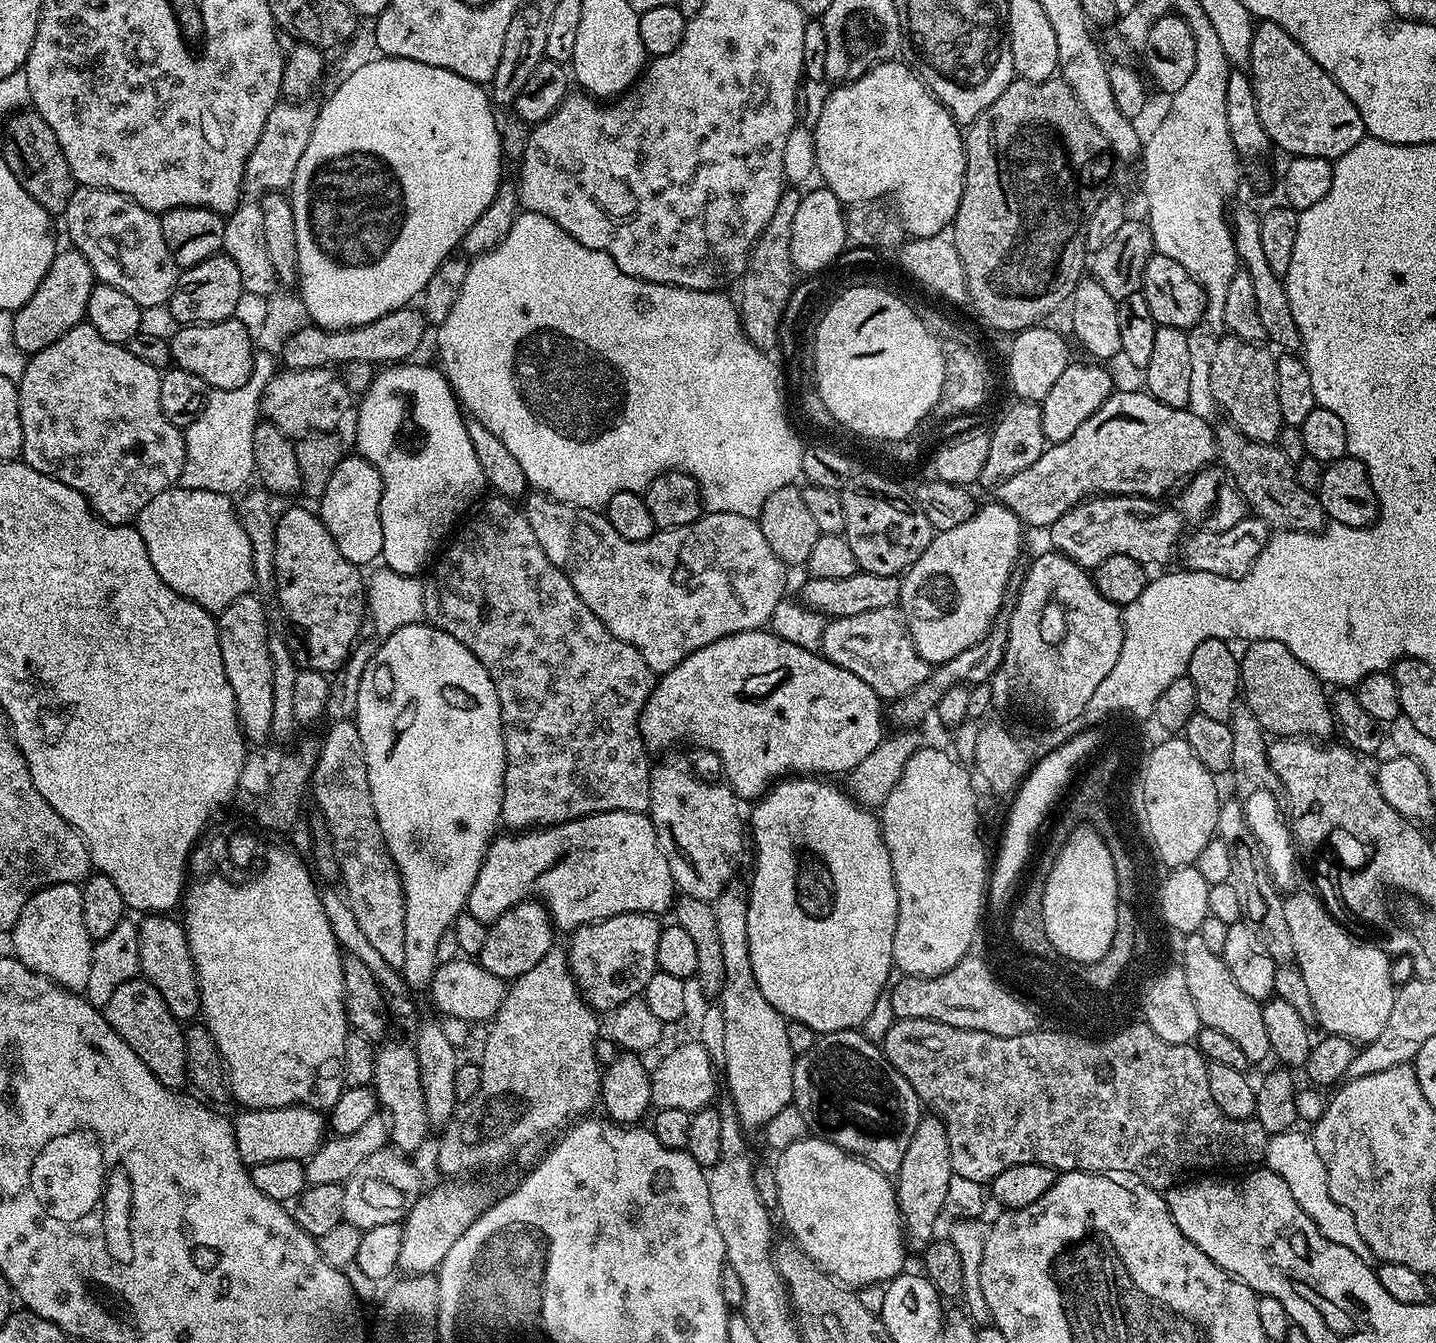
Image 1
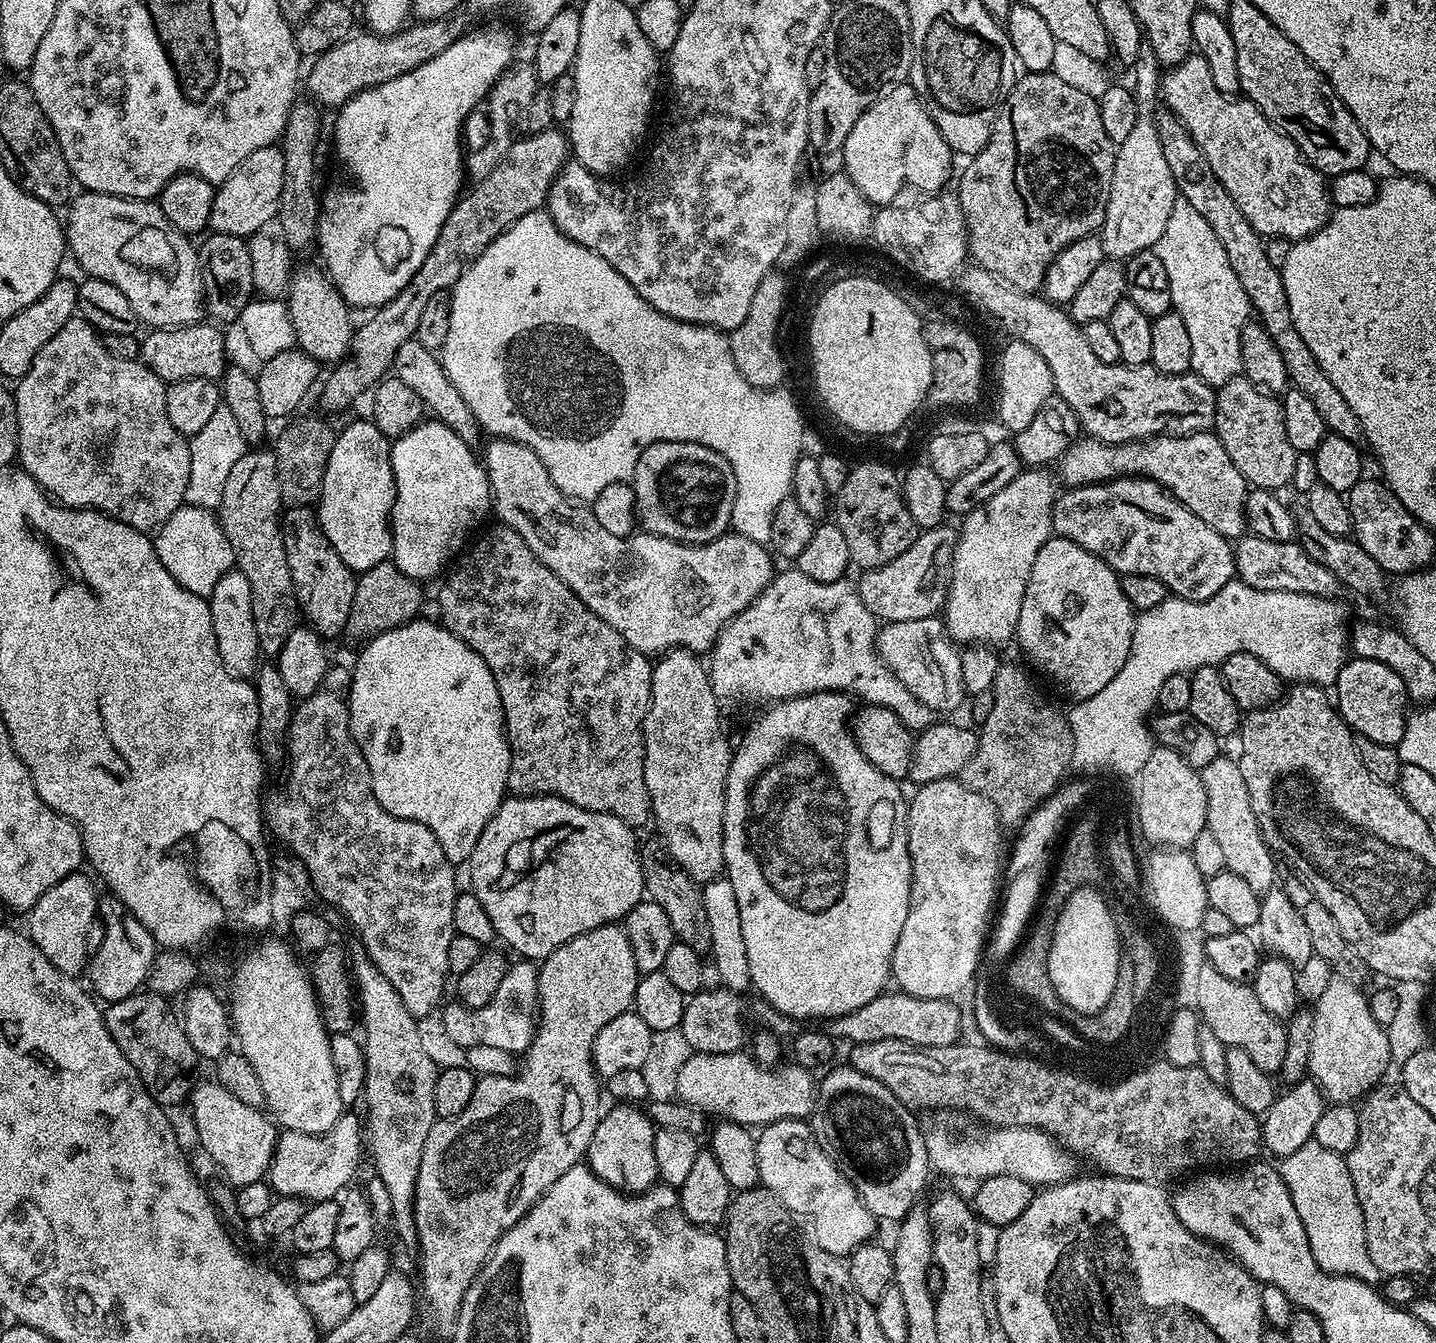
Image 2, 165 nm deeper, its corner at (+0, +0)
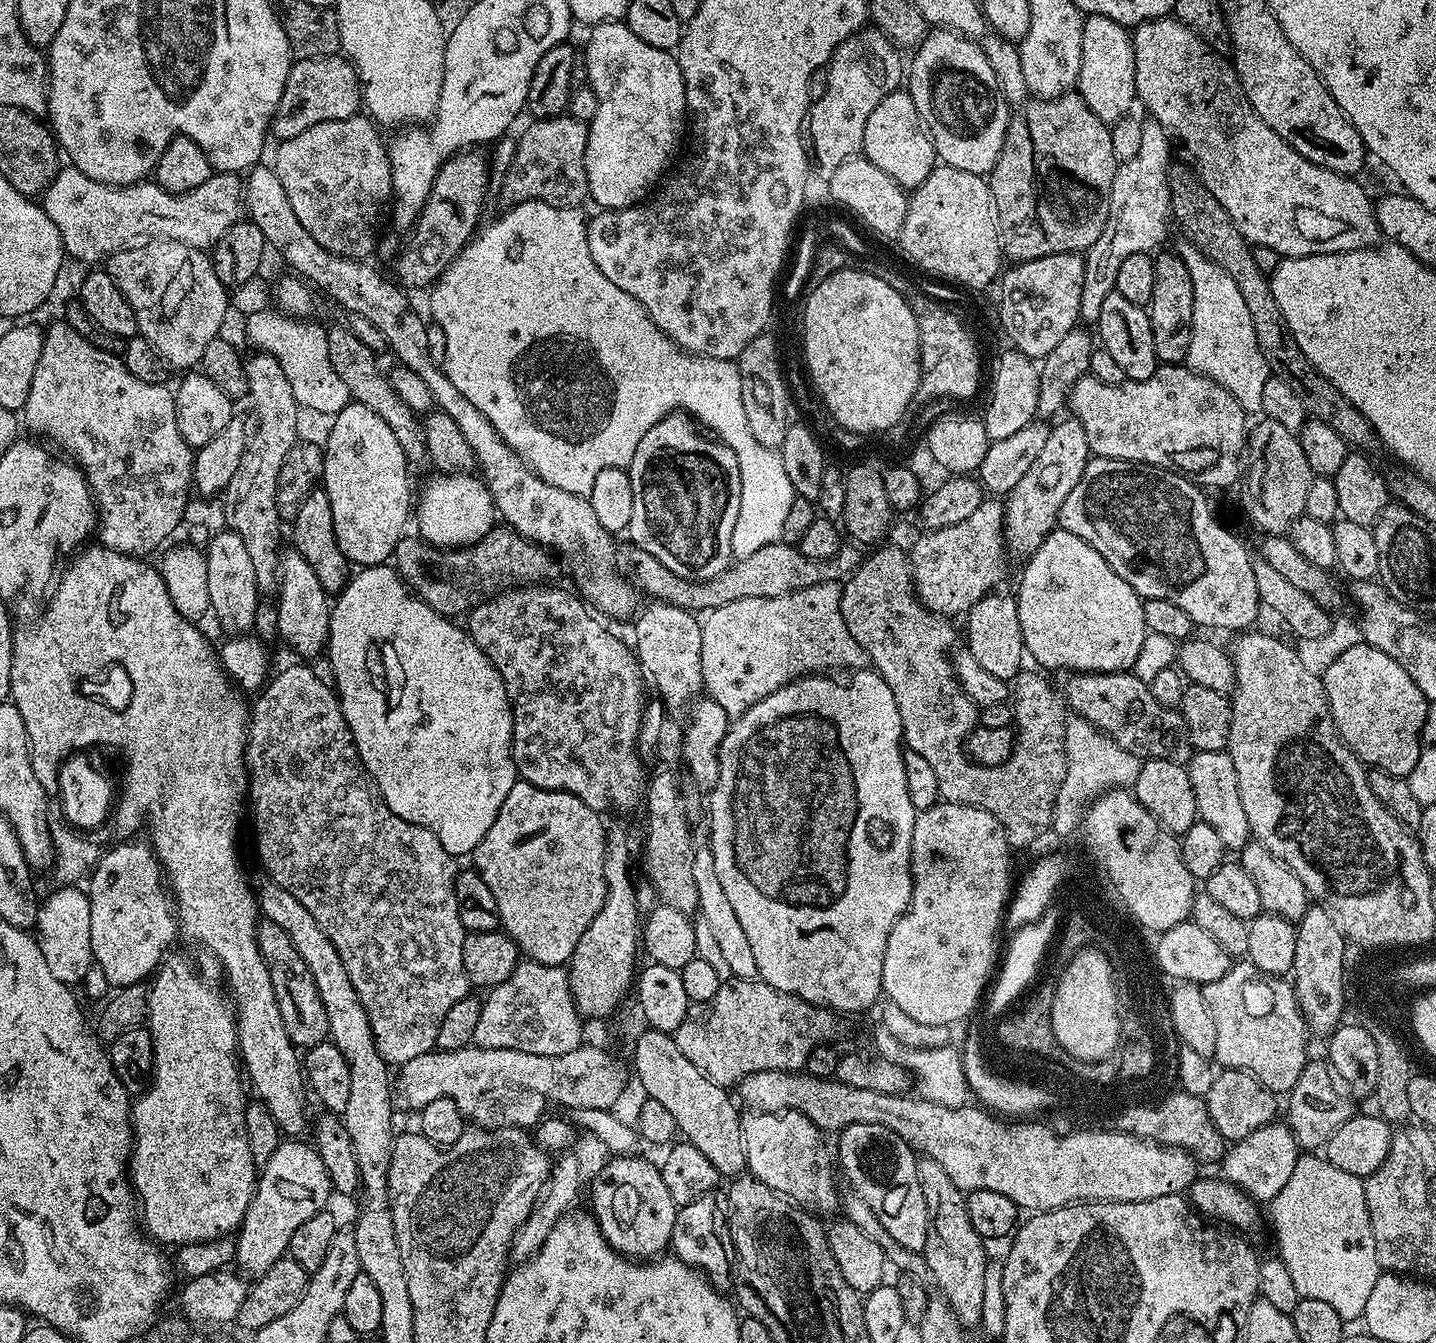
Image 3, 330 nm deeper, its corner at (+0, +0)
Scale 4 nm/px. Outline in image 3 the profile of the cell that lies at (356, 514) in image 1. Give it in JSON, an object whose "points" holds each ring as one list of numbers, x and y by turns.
{"points":[[349,402,342,411,336,413,334,428,323,449,324,475,322,486,330,498,330,514,334,514,334,534,342,554,356,566,382,564,393,559,396,543,405,535,410,524,410,513,414,508,414,488,408,481,410,461,404,448,394,438,394,430,370,410,370,406]]}

